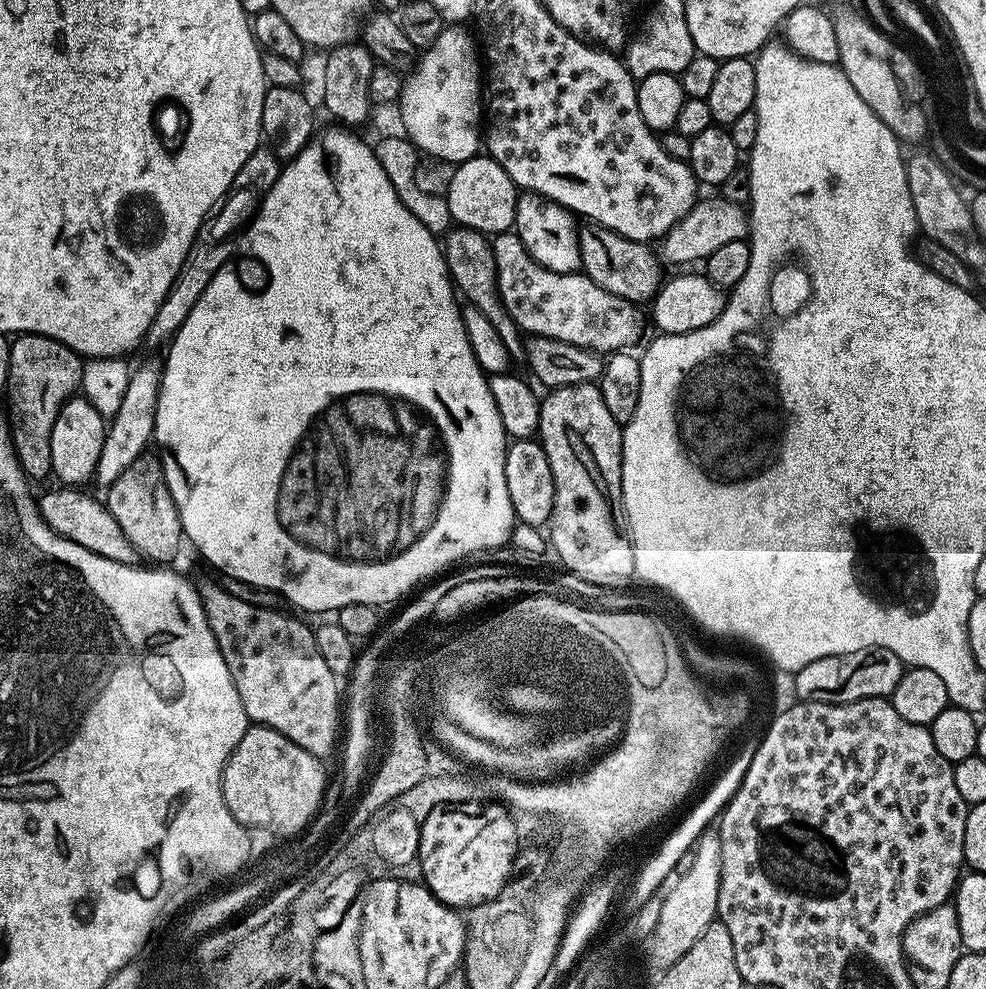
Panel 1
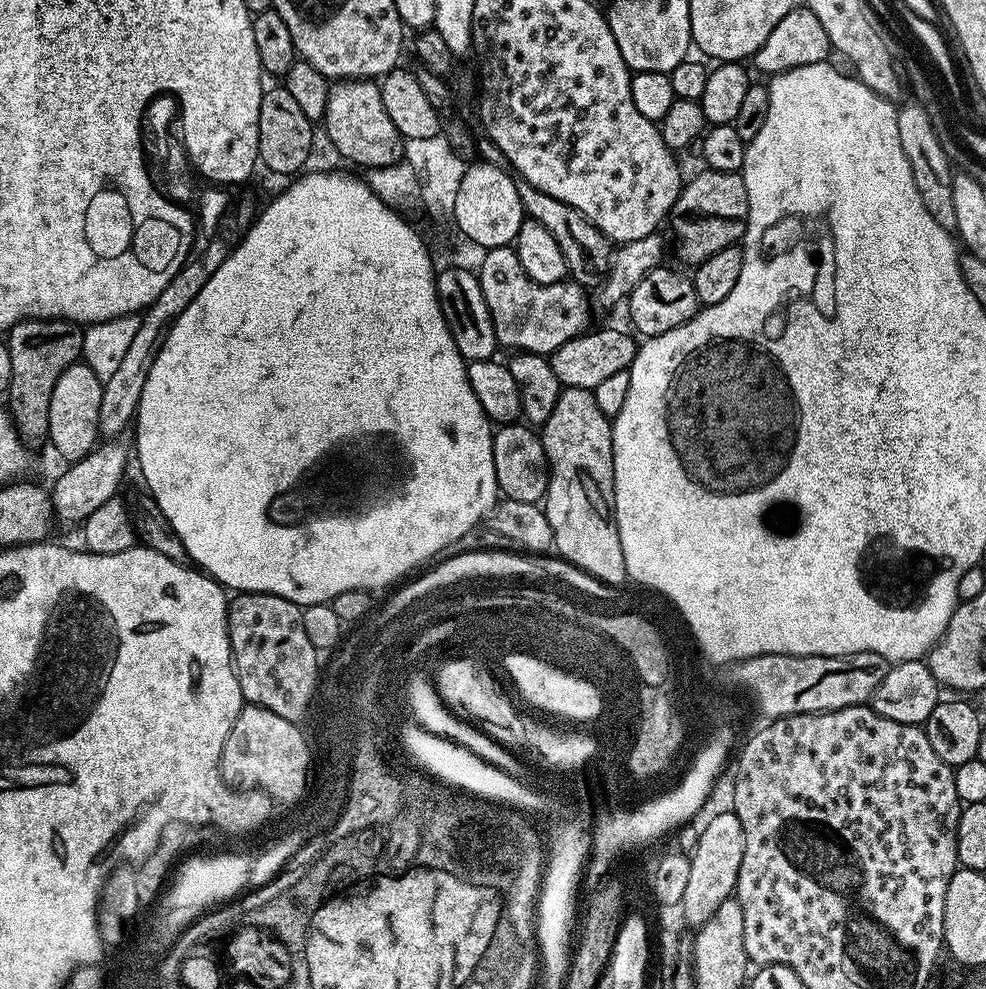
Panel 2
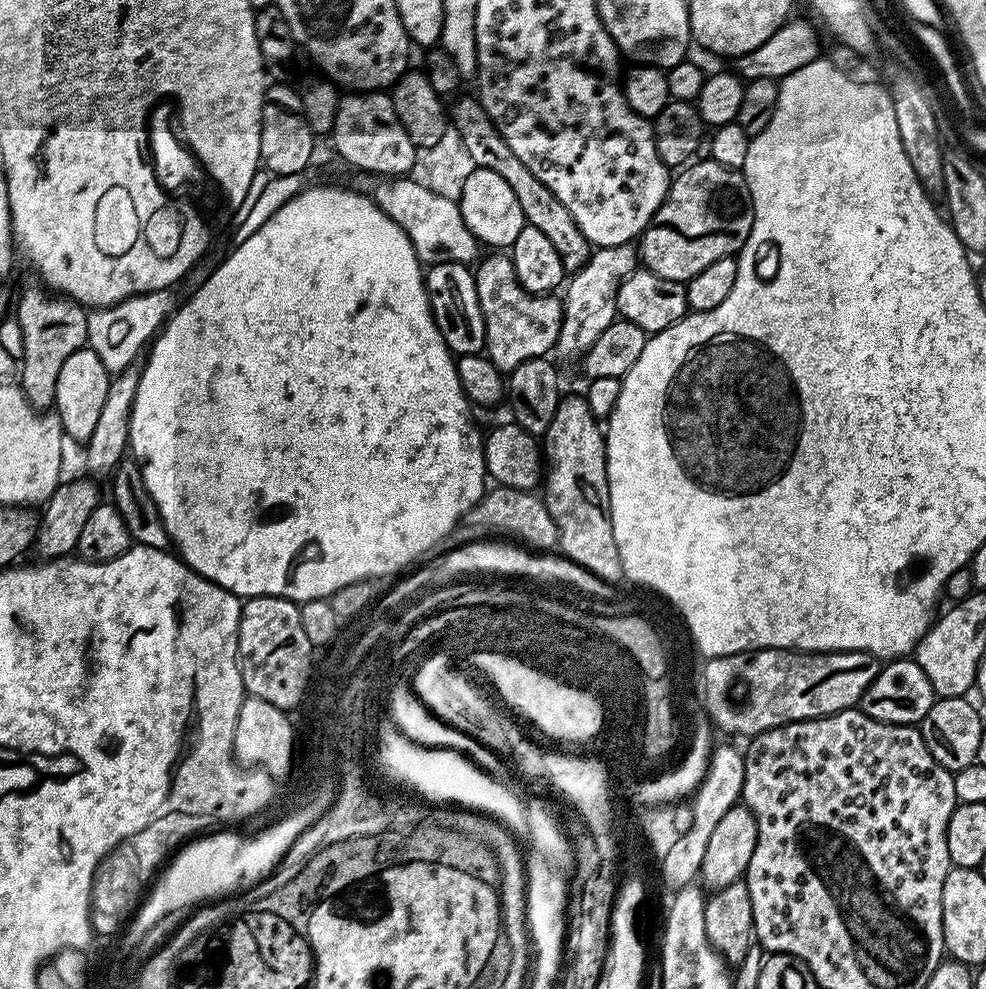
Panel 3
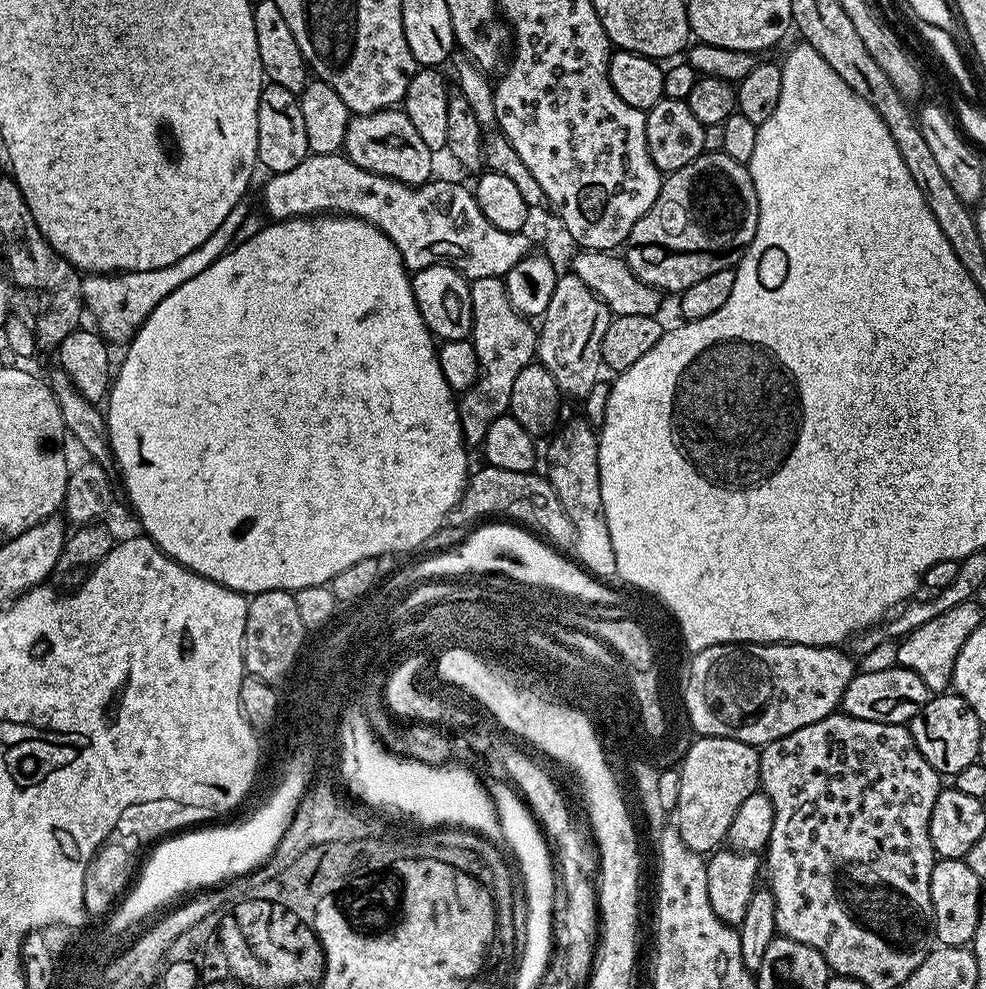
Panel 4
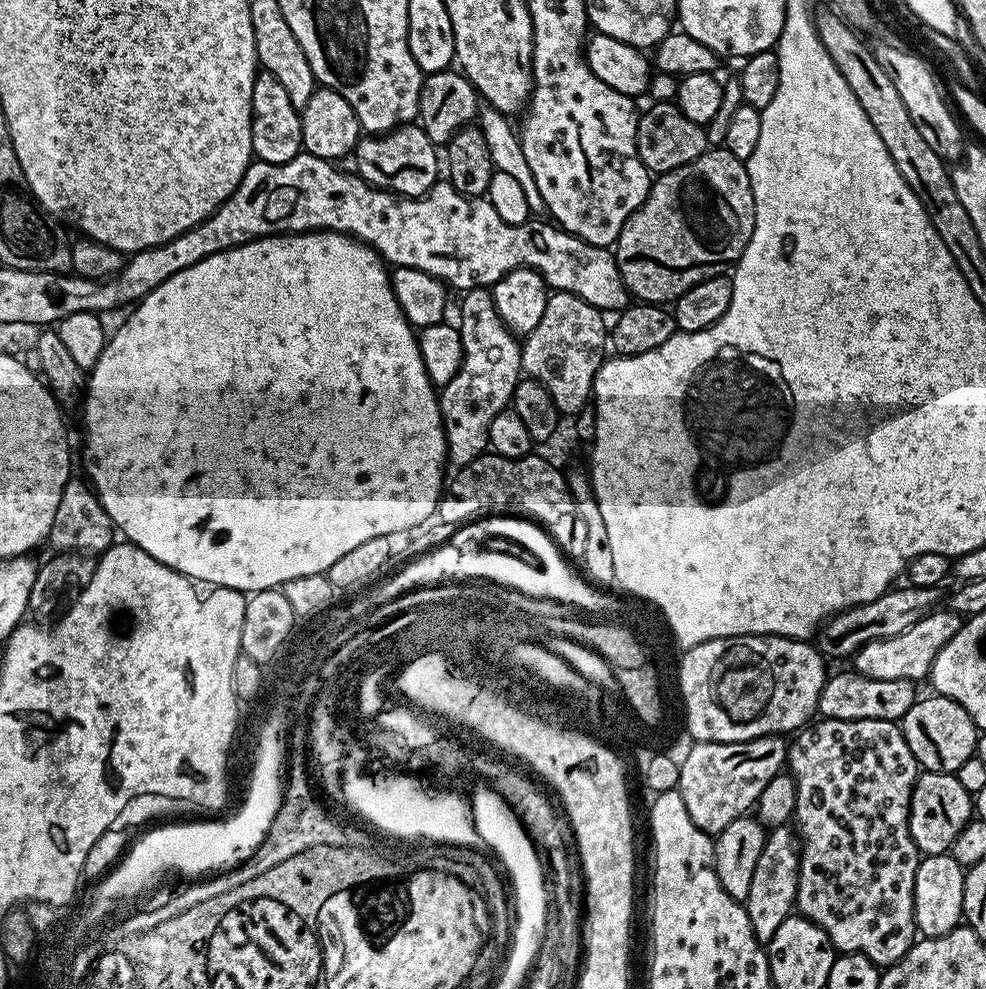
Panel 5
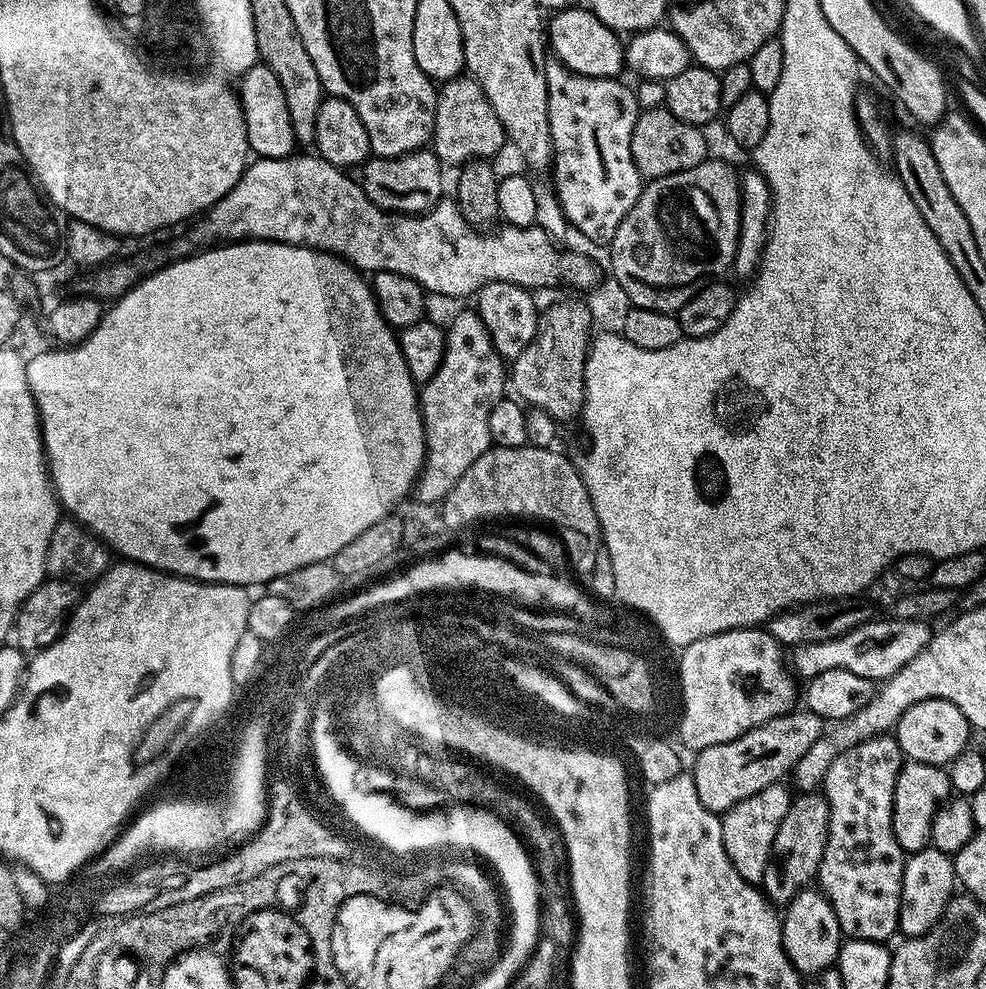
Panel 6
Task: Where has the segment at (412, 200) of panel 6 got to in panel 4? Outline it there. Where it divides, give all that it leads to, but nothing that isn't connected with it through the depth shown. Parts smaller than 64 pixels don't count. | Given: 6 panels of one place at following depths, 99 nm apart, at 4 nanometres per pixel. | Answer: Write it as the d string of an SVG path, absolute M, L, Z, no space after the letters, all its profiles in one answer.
M402 110L353 115L348 121L348 129L344 134L342 152L358 166L403 184L413 186L427 184L433 175L433 153L426 146L426 142L422 142L418 130L414 130L410 118Z

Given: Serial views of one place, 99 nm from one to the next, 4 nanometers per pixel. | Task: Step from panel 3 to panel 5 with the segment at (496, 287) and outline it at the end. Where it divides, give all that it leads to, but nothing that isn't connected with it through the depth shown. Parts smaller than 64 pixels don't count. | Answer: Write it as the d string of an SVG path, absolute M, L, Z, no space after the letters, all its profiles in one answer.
M469 288L460 300L458 327L464 361L460 372L439 389L440 413L448 443L448 464L461 469L485 455L489 447L490 422L512 403L516 383L522 378L522 344L504 325L488 288Z

